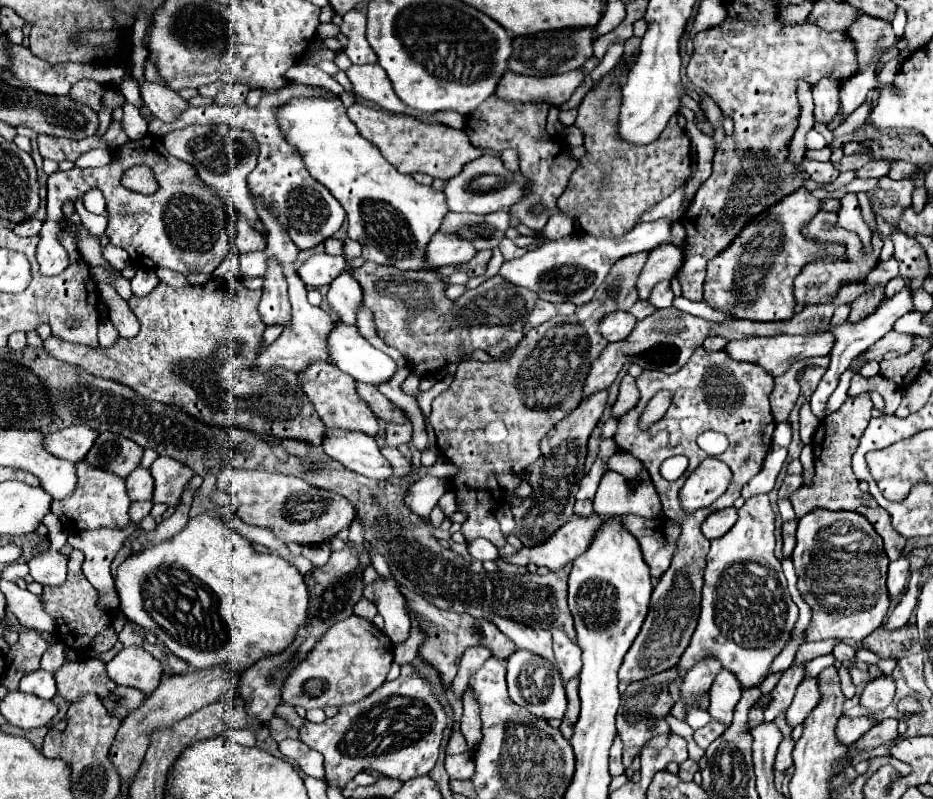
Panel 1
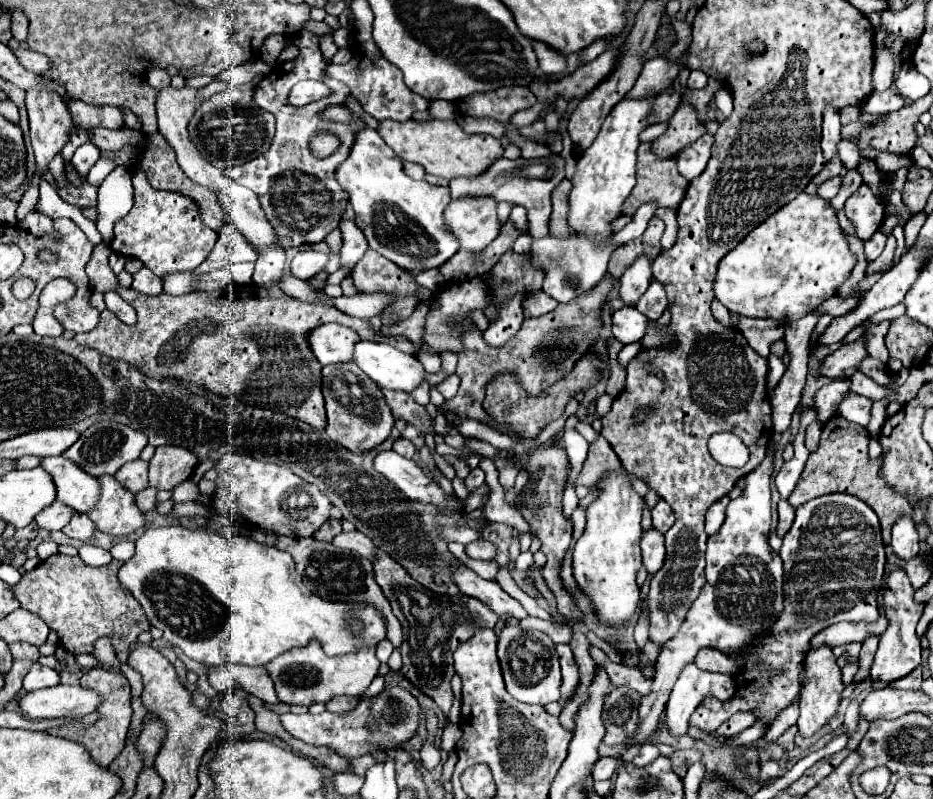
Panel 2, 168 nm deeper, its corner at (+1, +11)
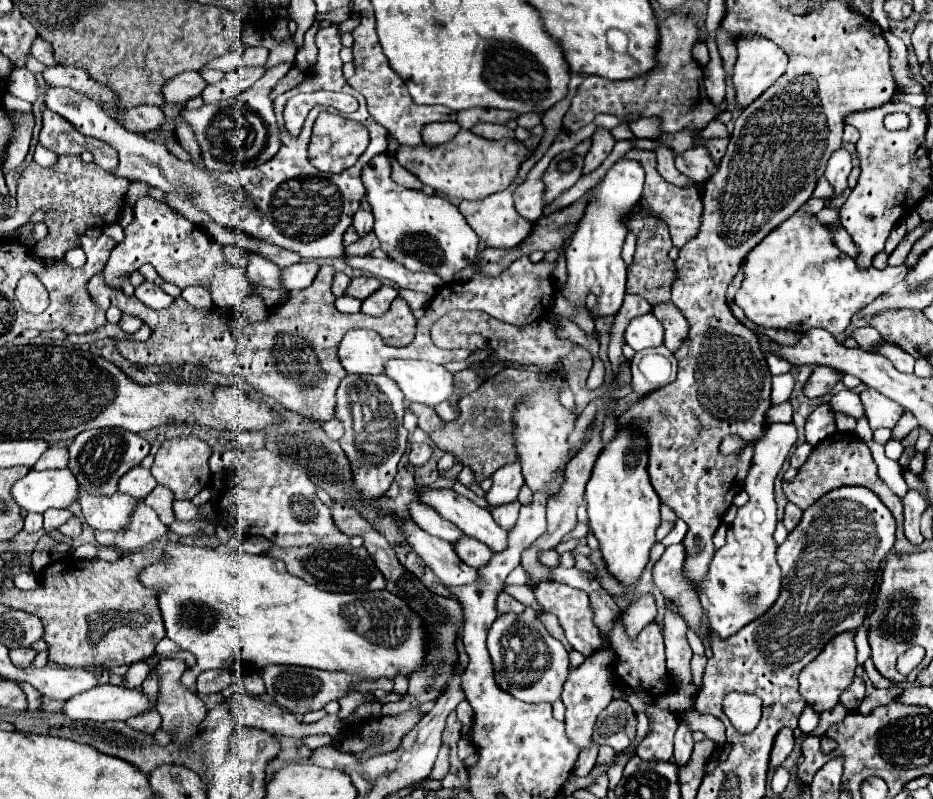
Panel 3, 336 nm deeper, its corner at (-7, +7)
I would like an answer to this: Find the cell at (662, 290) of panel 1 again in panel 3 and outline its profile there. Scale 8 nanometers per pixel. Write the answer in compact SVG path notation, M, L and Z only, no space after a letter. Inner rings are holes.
M671 302L655 304L651 312L657 316L657 320L665 328L665 340L663 340L663 344L671 352L675 352L681 346L681 342L685 340L685 336L687 336L687 320L683 318L683 314Z

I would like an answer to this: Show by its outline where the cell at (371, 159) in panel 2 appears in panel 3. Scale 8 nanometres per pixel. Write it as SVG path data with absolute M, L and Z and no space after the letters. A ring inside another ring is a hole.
M387 152L373 156L369 160L369 164L363 168L361 172L361 180L367 192L367 200L371 204L373 216L375 216L375 226L373 232L379 238L379 248L395 262L403 264L407 270L411 272L433 272L437 274L443 282L453 282L453 276L467 268L475 256L477 256L477 236L475 232L469 228L469 224L465 222L465 218L461 216L461 212L457 210L455 204L451 204L447 198L443 196L427 196L421 190L411 190L411 188L403 188L401 184L391 180L391 156Z

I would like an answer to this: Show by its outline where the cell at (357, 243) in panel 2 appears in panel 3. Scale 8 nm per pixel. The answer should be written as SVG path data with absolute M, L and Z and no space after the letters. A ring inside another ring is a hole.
M359 210L359 212L353 216L353 228L357 230L359 238L367 236L367 234L373 230L373 214L371 214L371 212L365 212L365 210Z

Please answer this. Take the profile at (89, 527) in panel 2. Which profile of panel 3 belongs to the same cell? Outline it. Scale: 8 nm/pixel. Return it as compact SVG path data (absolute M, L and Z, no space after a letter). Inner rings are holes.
M73 516L67 524L63 524L63 526L59 528L59 532L61 532L61 534L65 534L65 536L75 538L75 536L79 536L79 534L83 532L83 524L81 524L81 520L79 520L77 516Z

